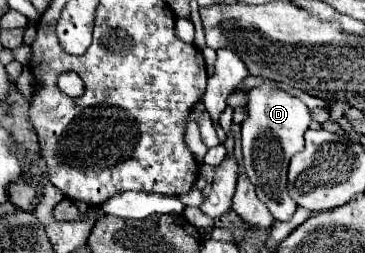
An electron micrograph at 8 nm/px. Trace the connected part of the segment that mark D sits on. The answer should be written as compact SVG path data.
M269 83L249 91L247 113L249 115L241 125L245 175L253 183L257 197L269 207L271 215L277 221L289 221L297 203L287 195L287 167L289 159L303 149L303 133L309 129L311 113L305 103Z

